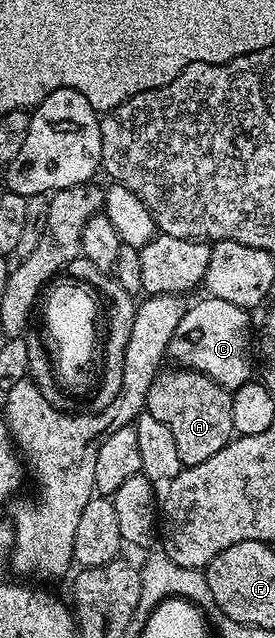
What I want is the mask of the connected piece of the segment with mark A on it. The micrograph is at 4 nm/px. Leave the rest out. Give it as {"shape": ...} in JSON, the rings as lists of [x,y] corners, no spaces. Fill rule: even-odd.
{"shape":[[[168,366],[161,370],[148,391],[146,410],[174,434],[181,465],[198,466],[210,454],[218,454],[233,439],[232,392],[193,368]]]}

